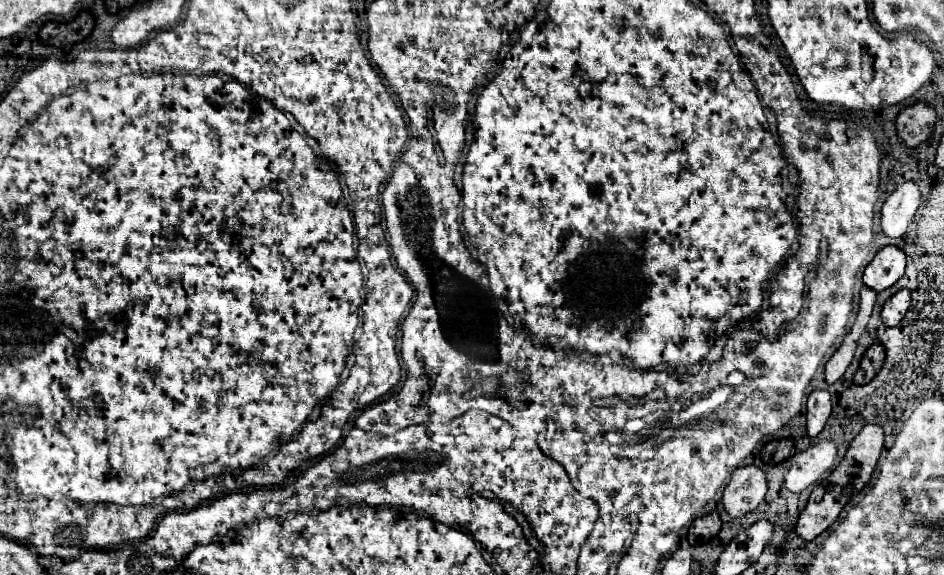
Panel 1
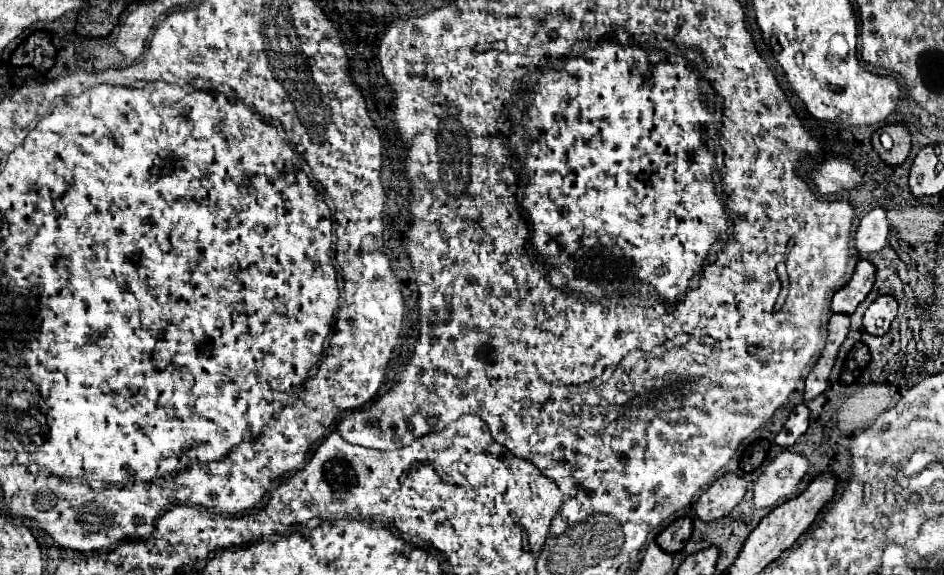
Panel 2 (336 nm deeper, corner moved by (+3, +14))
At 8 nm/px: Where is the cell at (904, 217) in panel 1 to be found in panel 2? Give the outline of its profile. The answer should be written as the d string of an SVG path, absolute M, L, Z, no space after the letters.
M877 206L869 214L865 214L859 222L857 234L855 234L855 248L861 254L879 252L889 236L889 220L887 220L887 208Z

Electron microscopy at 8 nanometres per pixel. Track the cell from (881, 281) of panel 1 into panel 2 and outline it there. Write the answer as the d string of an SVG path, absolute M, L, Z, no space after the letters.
M859 260L851 282L847 282L835 296L831 302L831 310L833 312L841 312L841 314L853 314L855 308L859 306L859 302L865 300L865 296L869 294L869 290L875 284L875 276L877 270L869 260Z

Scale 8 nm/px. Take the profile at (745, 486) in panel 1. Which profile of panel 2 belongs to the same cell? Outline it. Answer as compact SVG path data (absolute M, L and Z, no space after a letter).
M729 472L717 478L715 484L709 486L701 494L701 498L695 504L695 512L703 522L711 522L711 518L727 516L745 496L747 492L747 480Z

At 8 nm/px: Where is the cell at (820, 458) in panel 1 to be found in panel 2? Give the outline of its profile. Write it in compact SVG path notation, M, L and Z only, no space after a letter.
M783 450L755 480L753 506L773 508L781 500L795 496L797 484L807 474L809 460L805 454Z

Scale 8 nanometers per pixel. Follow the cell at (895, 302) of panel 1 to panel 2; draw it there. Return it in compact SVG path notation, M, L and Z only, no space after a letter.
M883 294L867 308L863 316L863 328L869 334L883 336L891 328L895 316L897 316L897 300L889 294Z

